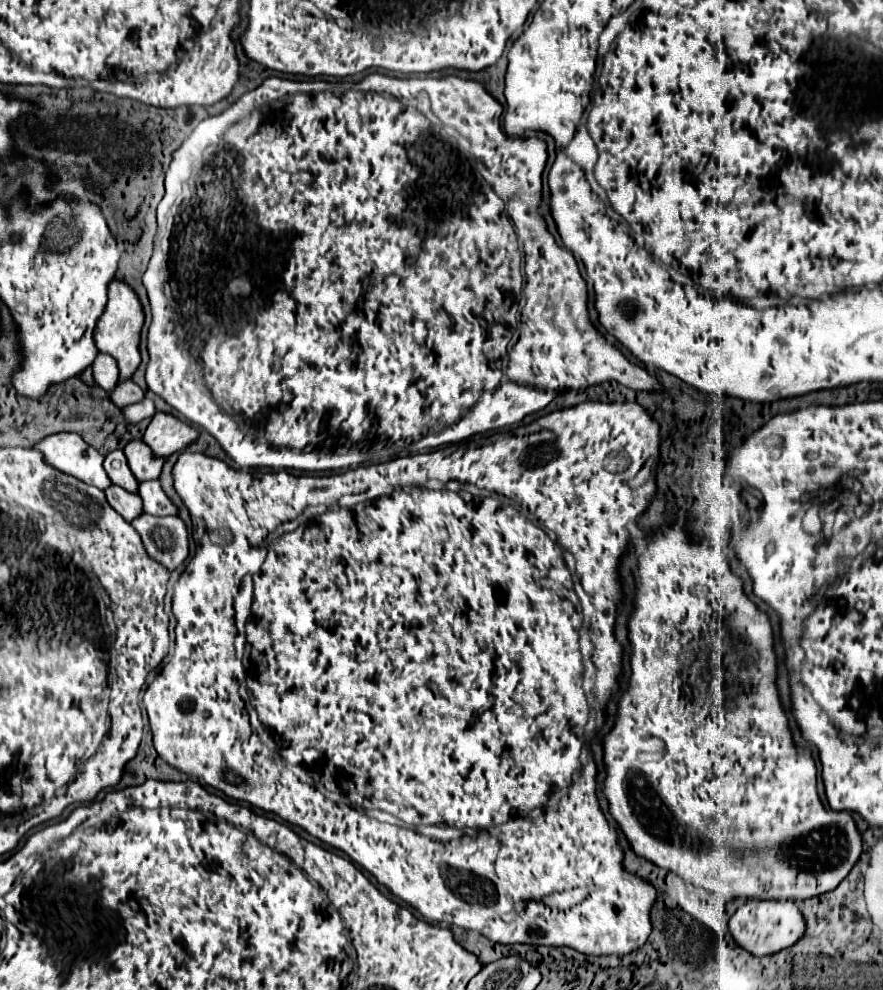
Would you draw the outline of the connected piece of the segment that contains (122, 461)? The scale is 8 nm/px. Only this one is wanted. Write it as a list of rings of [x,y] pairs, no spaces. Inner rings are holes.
[[[121,451],[109,453],[105,457],[103,467],[105,467],[105,471],[107,471],[107,475],[109,475],[113,485],[119,485],[129,493],[137,493],[139,483],[135,481],[135,477],[133,477],[133,473],[131,473],[131,469],[127,465],[127,459],[125,459],[125,455]]]

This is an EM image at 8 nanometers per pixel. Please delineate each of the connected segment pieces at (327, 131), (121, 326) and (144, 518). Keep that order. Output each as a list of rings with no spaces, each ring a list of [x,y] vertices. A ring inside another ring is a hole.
[[[371,73],[367,75],[361,83],[355,83],[355,89],[349,89],[347,85],[353,85],[353,83],[325,83],[325,81],[291,81],[291,79],[281,79],[281,77],[269,77],[265,79],[257,89],[253,91],[247,91],[239,101],[235,101],[227,111],[225,111],[225,133],[223,137],[215,137],[215,141],[207,141],[207,145],[195,145],[195,149],[187,149],[187,139],[183,141],[183,145],[173,153],[173,161],[169,165],[169,169],[165,172],[165,197],[163,201],[159,203],[159,207],[156,210],[157,225],[157,237],[159,237],[159,249],[163,249],[163,273],[159,271],[159,267],[151,267],[149,265],[149,271],[143,275],[143,285],[147,289],[147,297],[149,297],[149,303],[151,303],[151,327],[149,327],[149,335],[147,335],[147,351],[149,351],[149,363],[147,363],[147,373],[145,373],[145,379],[147,379],[147,387],[161,395],[173,409],[177,409],[181,415],[185,415],[191,423],[203,427],[209,435],[213,435],[219,445],[223,447],[223,451],[239,465],[239,467],[271,467],[271,469],[301,469],[301,471],[333,471],[333,469],[349,469],[349,467],[359,467],[361,463],[365,461],[371,461],[371,457],[385,447],[385,461],[389,459],[395,459],[395,457],[401,457],[401,451],[411,451],[417,443],[421,443],[421,439],[429,437],[429,435],[439,435],[439,445],[441,443],[457,443],[457,441],[463,441],[475,433],[483,433],[483,431],[489,431],[489,429],[499,429],[499,427],[507,427],[507,425],[513,425],[517,421],[521,421],[525,415],[531,415],[543,407],[547,407],[553,399],[555,399],[555,393],[561,393],[561,391],[567,391],[567,389],[585,389],[585,387],[591,387],[591,385],[597,385],[597,383],[603,383],[603,381],[617,381],[633,391],[661,391],[661,383],[657,379],[653,379],[643,367],[639,365],[633,365],[629,363],[623,353],[619,349],[615,349],[613,345],[609,345],[597,331],[595,327],[591,325],[589,321],[589,315],[587,315],[587,285],[577,269],[577,263],[575,263],[575,257],[559,247],[553,239],[553,235],[547,231],[547,225],[545,221],[539,217],[537,209],[539,209],[539,201],[541,201],[541,173],[545,169],[545,161],[547,161],[547,145],[545,141],[537,139],[537,137],[531,137],[531,139],[513,139],[513,137],[507,137],[505,131],[501,129],[499,125],[499,117],[503,113],[503,107],[485,91],[485,87],[477,81],[471,81],[471,79],[461,79],[461,77],[455,77],[455,75],[445,75],[437,77],[408,77],[397,79],[397,77],[387,77],[387,75],[381,75],[381,73]],[[475,160],[485,165],[488,177],[481,177],[481,173],[477,171],[477,165]],[[517,237],[519,237],[519,243],[523,247],[523,253],[525,253],[525,287],[523,287],[523,295],[525,295],[525,305],[521,309],[521,321],[519,321],[519,339],[515,341],[515,345],[511,347],[511,351],[507,351],[507,345],[511,341],[511,329],[505,321],[505,315],[507,315],[507,295],[509,295],[509,303],[511,303],[511,295],[515,297],[513,301],[519,301],[519,289],[523,285],[523,277],[521,277],[521,253],[519,253],[519,245],[517,245]],[[163,275],[165,275],[165,291],[169,295],[169,309],[171,309],[171,315],[169,315],[169,309],[167,309],[167,299],[165,299],[165,293],[163,293]],[[509,279],[515,281],[515,287],[509,289]],[[195,375],[199,379],[199,383],[215,397],[211,397],[209,393],[203,391],[203,387],[197,383]],[[243,386],[249,386],[247,389],[251,389],[251,393],[247,391],[247,394],[243,394]]]
[[[113,281],[109,285],[109,301],[107,301],[105,313],[101,315],[95,329],[95,345],[101,353],[107,353],[117,361],[121,381],[131,379],[131,375],[141,363],[141,355],[139,355],[141,327],[143,327],[143,309],[135,291],[131,291],[123,281]]]
[[[143,513],[131,525],[141,535],[147,553],[169,571],[175,571],[187,559],[189,533],[181,517],[157,517]]]

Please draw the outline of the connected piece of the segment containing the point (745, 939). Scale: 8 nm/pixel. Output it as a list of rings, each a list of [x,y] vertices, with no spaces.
[[[747,901],[735,911],[735,915],[729,921],[729,931],[733,939],[757,957],[773,955],[781,949],[795,945],[805,935],[805,929],[807,925],[803,913],[793,901]]]

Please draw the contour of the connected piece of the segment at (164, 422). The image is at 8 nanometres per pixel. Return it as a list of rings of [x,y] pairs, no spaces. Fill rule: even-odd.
[[[157,411],[145,431],[143,441],[159,457],[169,457],[177,451],[185,451],[193,441],[197,441],[199,431],[169,413]]]

